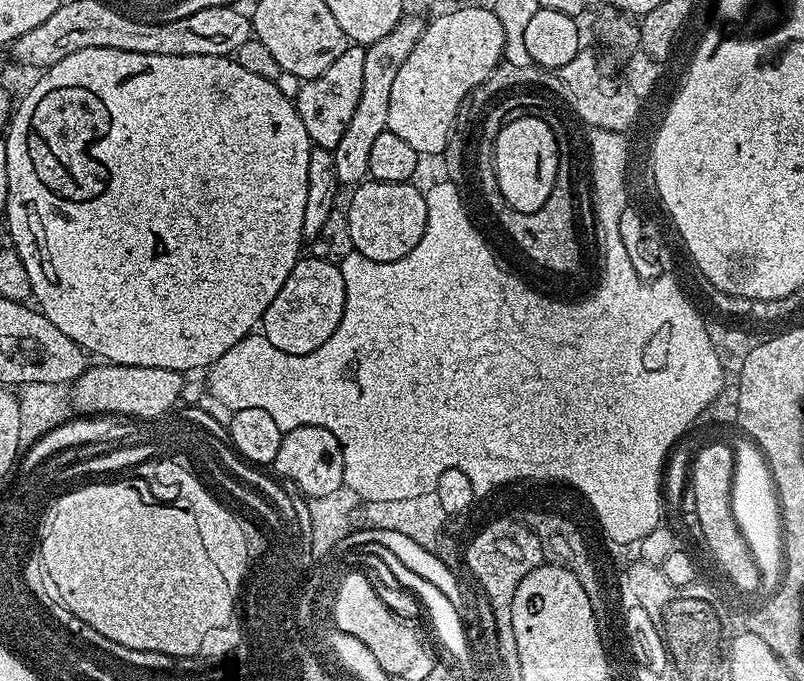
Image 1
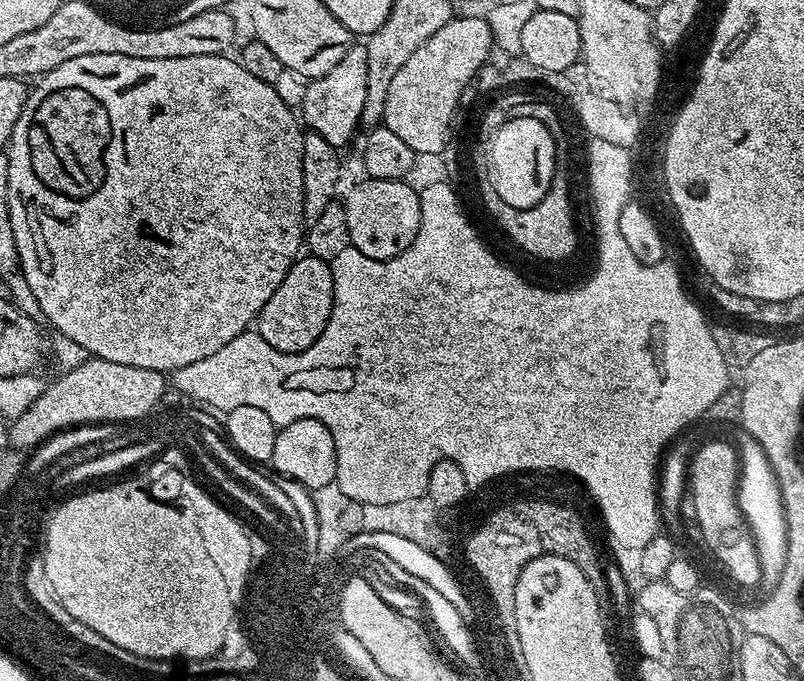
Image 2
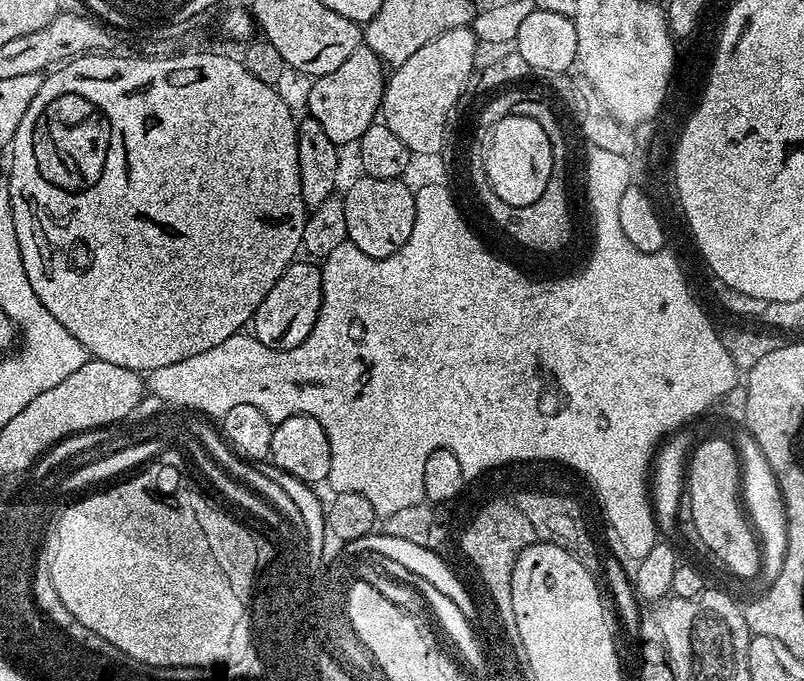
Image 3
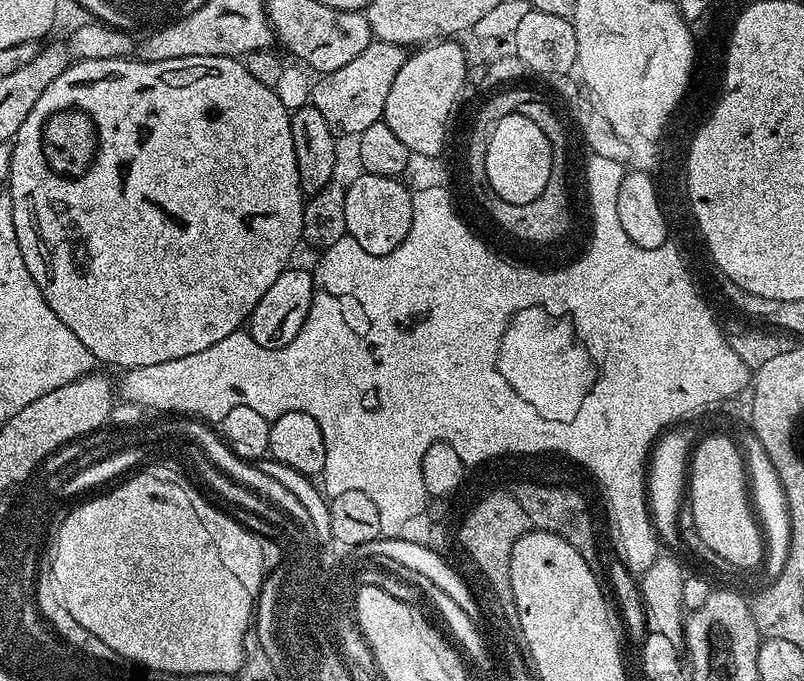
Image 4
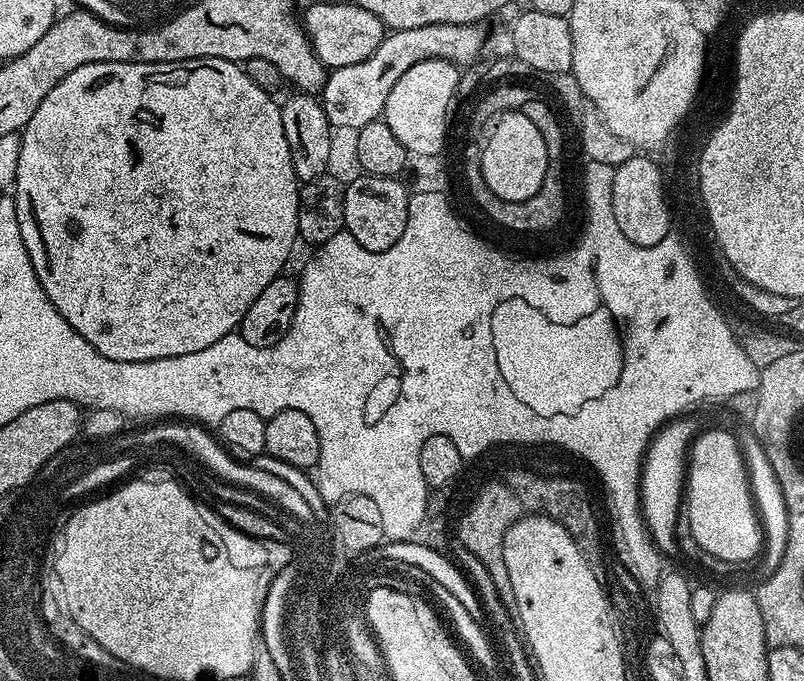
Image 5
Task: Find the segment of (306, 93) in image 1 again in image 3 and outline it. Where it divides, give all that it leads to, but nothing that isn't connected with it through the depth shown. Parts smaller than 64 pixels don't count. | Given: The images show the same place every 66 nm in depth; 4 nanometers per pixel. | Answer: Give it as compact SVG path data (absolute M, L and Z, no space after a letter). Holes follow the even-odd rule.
M363 46L354 50L338 70L330 70L330 74L322 74L311 81L308 88L307 115L313 116L321 124L322 130L337 146L360 141L362 134L372 124L377 123L380 102L384 98L386 68L380 57Z

